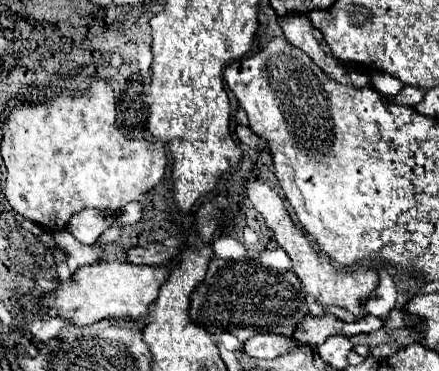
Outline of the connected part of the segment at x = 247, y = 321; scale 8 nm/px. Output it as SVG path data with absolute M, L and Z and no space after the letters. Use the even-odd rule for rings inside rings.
M212 257L206 279L190 295L188 313L210 335L216 335L218 327L244 343L260 333L292 335L296 325L304 321L302 315L308 315L308 303L294 271L266 269L252 259L226 261Z

